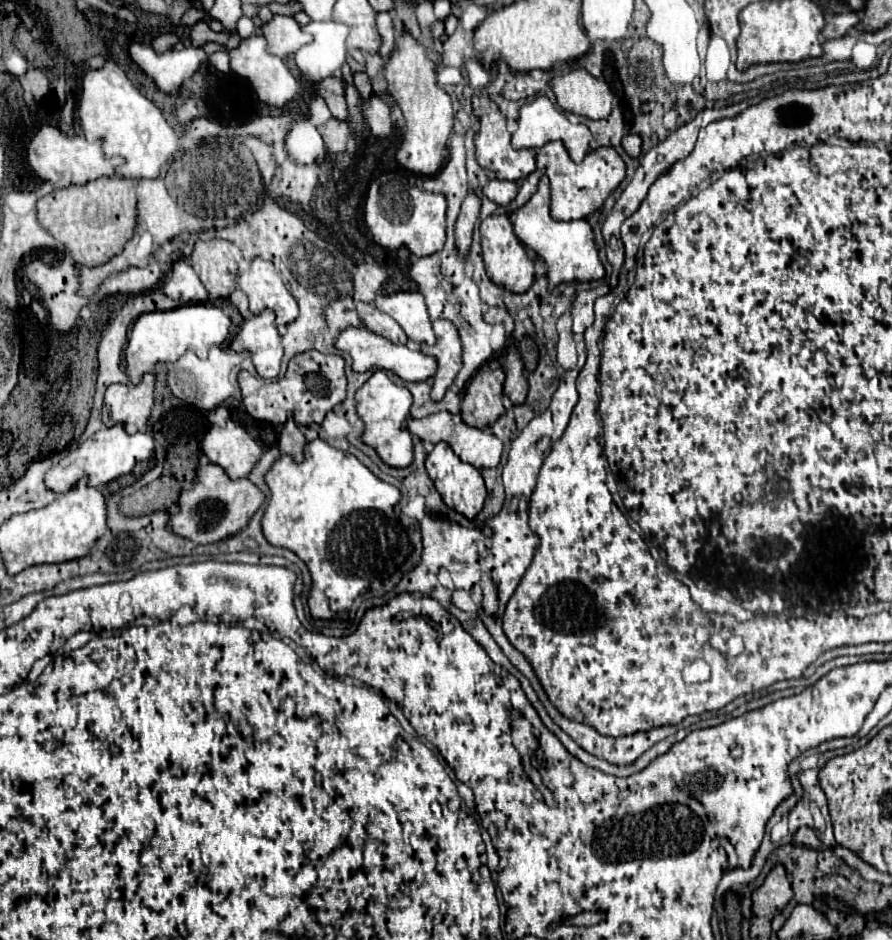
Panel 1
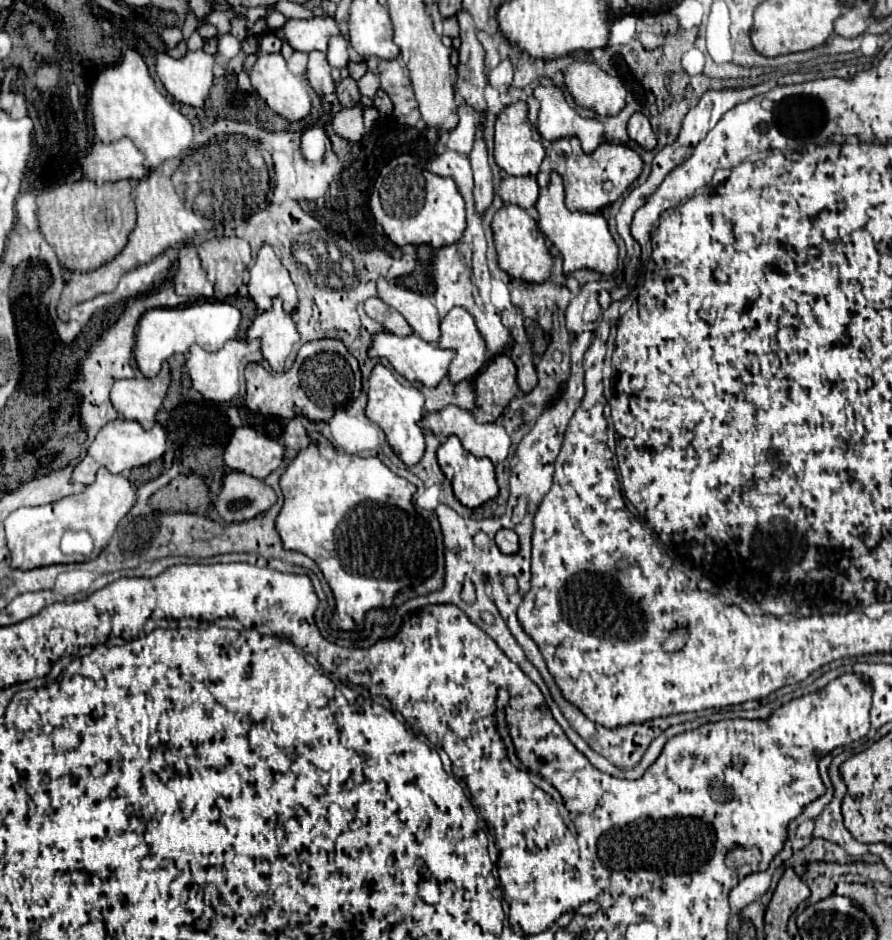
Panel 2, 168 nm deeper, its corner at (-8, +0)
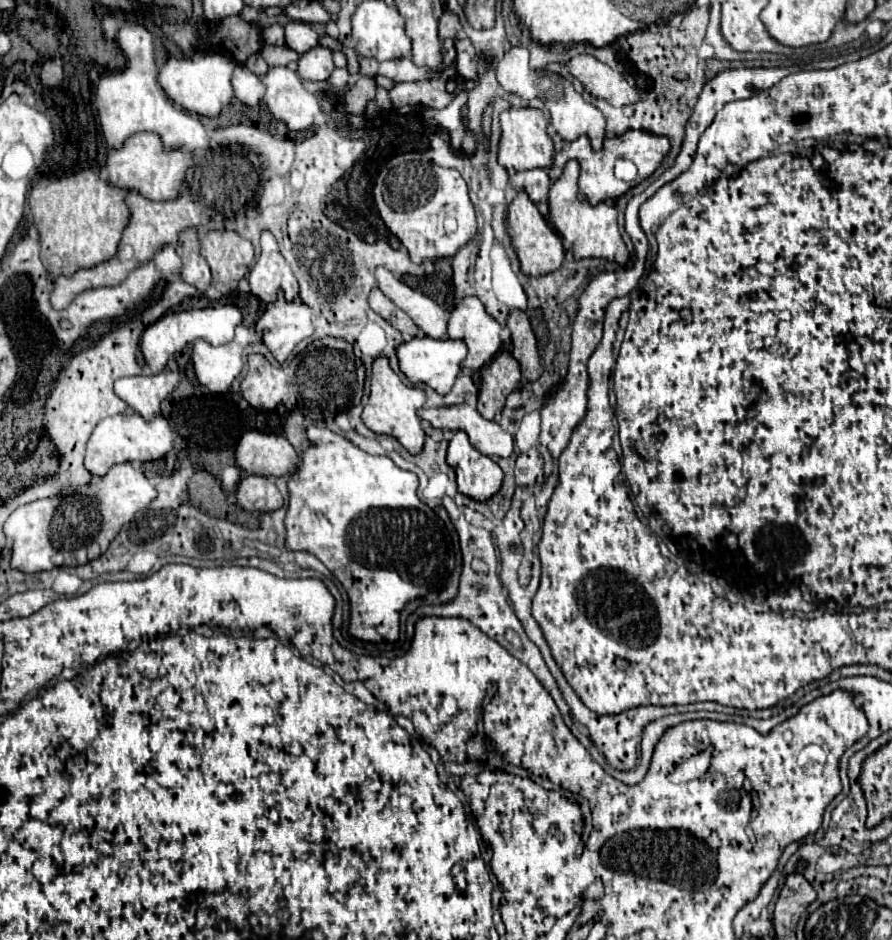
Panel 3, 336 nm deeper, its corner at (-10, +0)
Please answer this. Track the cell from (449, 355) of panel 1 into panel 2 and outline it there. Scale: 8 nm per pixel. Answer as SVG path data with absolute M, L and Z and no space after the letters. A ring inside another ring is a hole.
M453 307L441 319L441 339L437 345L455 351L455 357L449 365L451 383L473 377L485 363L485 341L477 331L473 317L461 307Z

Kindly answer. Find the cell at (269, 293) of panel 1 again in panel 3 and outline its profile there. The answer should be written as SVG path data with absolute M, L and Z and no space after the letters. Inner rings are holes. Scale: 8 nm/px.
M269 231L261 233L261 255L251 267L249 275L251 293L261 297L265 303L277 299L277 293L283 291L287 301L293 301L299 293L295 275L291 273L289 263L279 251L275 237Z

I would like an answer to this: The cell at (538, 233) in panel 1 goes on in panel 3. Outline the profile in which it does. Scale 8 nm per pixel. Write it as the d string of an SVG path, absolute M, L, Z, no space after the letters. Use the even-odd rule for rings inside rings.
M571 159L561 177L551 185L549 191L549 211L553 217L553 223L557 227L557 231L563 235L563 239L567 239L569 243L573 243L573 255L575 259L585 259L585 257L601 257L601 259L609 259L615 261L619 265L625 265L629 261L629 251L627 245L619 233L617 227L617 209L611 203L599 203L599 205L591 205L589 201L579 199L579 191L577 191L577 179L579 179L579 163L575 159Z

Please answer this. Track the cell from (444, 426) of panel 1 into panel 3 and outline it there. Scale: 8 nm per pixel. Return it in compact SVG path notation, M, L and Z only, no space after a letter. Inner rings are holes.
M425 407L419 411L419 417L439 429L465 431L471 445L491 459L509 457L513 453L513 437L503 431L499 423L483 419L475 407Z

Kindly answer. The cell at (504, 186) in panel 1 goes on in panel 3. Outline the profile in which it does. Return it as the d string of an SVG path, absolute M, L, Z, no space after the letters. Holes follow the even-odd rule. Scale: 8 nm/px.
M529 169L529 171L521 171L521 173L513 173L511 175L511 185L515 189L527 191L527 195L535 203L539 203L539 201L545 203L551 179L549 179L547 169Z

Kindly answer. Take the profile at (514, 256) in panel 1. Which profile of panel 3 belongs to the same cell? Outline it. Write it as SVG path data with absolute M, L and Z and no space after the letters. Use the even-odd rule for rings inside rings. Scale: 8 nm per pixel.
M525 191L517 193L517 197L513 199L513 203L507 209L507 217L509 217L507 225L509 225L509 235L513 239L513 249L519 255L521 271L525 275L547 275L561 267L563 257L565 257L561 237L545 223L543 215L539 213L539 209L535 207L535 203L529 199L529 195Z

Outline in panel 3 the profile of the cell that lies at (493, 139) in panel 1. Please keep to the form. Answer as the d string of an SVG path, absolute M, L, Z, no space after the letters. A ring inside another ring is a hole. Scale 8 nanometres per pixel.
M511 107L501 113L501 141L499 141L499 165L509 171L527 169L547 169L553 163L555 143L547 133L547 119L539 109L531 107Z

